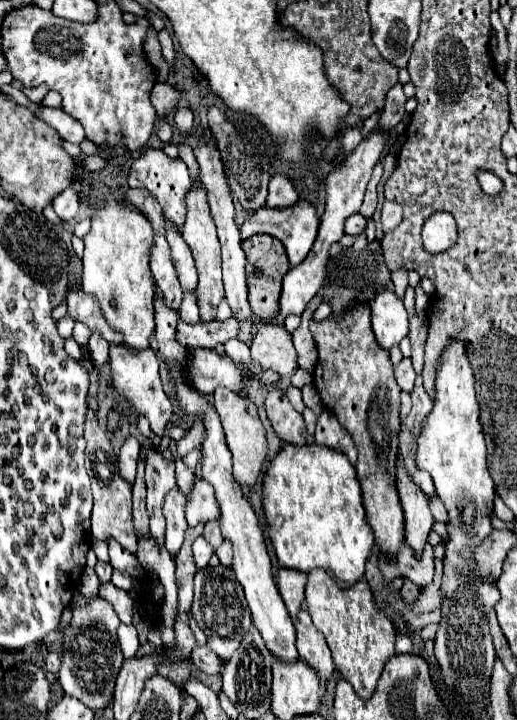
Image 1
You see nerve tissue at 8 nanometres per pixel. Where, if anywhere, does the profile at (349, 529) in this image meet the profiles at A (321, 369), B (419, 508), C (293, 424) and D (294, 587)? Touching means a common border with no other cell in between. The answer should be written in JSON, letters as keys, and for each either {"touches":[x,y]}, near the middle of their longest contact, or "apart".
{"A":{"touches":[364,508]},"B":"apart","C":{"touches":[296,444]},"D":{"touches":[294,569]}}

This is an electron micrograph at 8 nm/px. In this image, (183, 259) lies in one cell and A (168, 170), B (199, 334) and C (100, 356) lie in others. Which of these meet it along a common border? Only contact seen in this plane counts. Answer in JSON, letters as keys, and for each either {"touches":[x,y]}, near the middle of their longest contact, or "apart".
{"A":{"touches":[173,225]},"B":"apart","C":"apart"}

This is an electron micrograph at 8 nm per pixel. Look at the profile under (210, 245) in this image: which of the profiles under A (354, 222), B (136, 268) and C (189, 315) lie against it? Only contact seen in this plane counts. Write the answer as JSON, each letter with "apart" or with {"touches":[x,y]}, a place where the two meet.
{"A":"apart","B":"apart","C":{"touches":[198,309]}}

